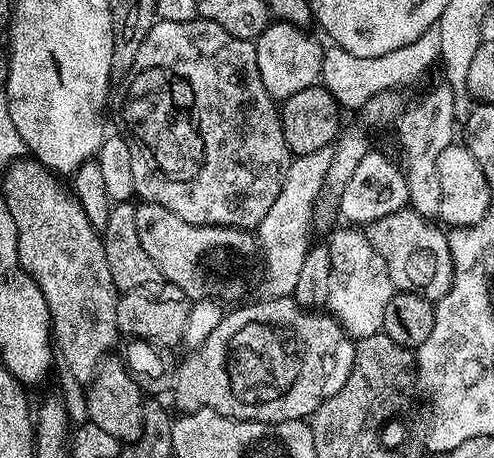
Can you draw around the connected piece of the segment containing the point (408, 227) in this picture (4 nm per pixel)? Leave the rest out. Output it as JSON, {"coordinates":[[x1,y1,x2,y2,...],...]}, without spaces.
{"coordinates":[[405,207,372,221,366,226,366,232,374,251,382,255,393,286,399,292,417,293,435,303,441,301,450,291,452,256,448,246,448,233,439,224,418,215,411,207]]}

